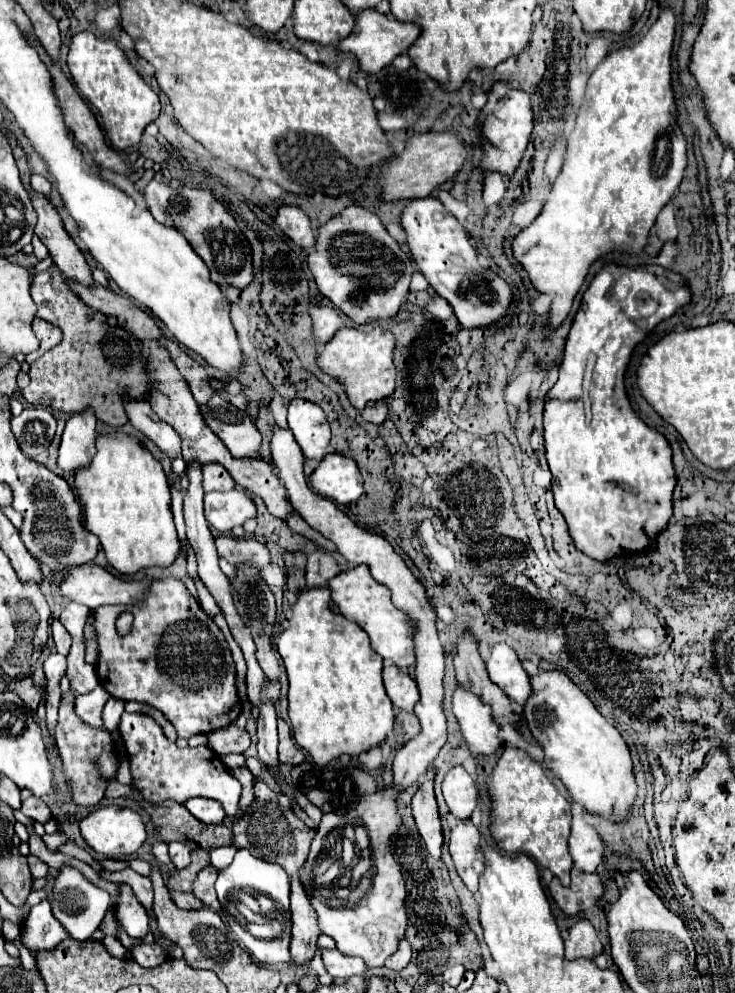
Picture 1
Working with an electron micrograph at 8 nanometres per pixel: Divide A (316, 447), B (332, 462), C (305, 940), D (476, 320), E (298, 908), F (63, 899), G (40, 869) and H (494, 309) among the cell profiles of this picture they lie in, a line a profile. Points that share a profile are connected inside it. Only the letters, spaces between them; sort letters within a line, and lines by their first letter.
A
B
C E
D H
F
G

